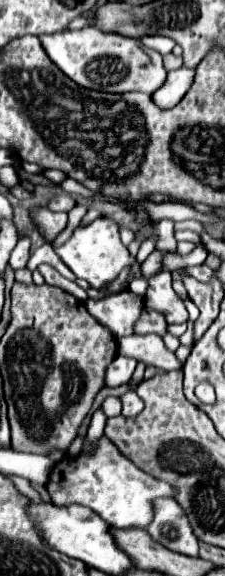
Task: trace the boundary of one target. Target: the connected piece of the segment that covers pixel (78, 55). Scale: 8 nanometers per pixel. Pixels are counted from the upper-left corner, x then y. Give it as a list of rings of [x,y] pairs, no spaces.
[[[80,29],[80,31],[60,31],[52,35],[38,35],[46,55],[58,69],[64,71],[74,83],[106,91],[106,93],[128,93],[144,91],[154,93],[166,79],[166,69],[162,67],[162,55],[154,49],[142,47],[138,39],[122,37],[116,33],[102,33],[98,29]]]

